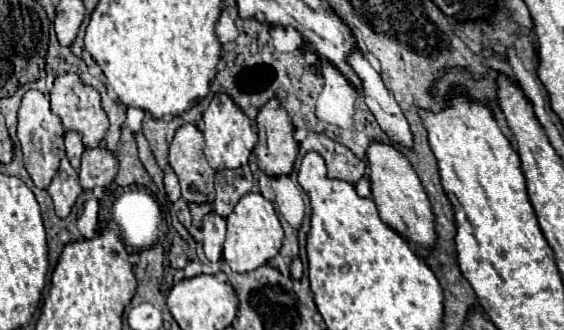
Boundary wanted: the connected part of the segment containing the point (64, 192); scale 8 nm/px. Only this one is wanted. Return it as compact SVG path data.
M68 158L60 160L60 168L54 176L54 180L48 186L48 192L54 200L54 210L60 218L66 218L70 214L70 208L74 206L76 198L82 192L82 186L78 182L78 170L72 168Z

